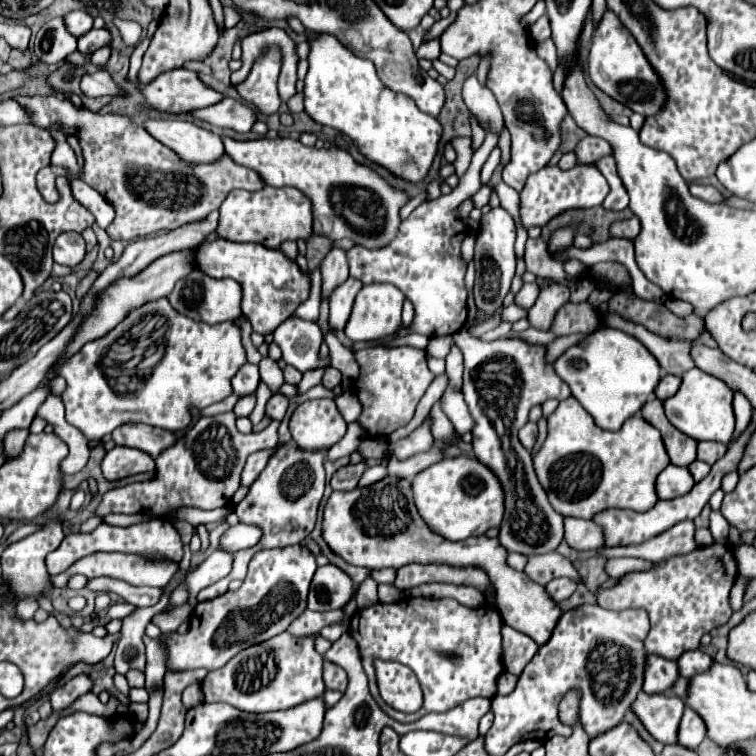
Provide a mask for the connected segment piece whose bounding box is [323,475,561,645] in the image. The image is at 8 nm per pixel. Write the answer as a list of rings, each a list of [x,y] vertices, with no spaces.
[[[387,475],[385,479],[369,487],[355,487],[353,491],[333,491],[323,513],[323,539],[347,563],[367,569],[399,569],[409,563],[481,567],[483,571],[487,571],[495,587],[497,605],[505,623],[529,635],[539,645],[549,641],[551,631],[561,617],[559,605],[551,601],[545,587],[533,583],[525,573],[519,573],[507,565],[507,551],[505,547],[501,547],[501,543],[497,543],[497,539],[481,535],[463,541],[449,541],[443,535],[437,535],[425,523],[425,519],[421,519],[413,503],[411,483],[407,479]]]

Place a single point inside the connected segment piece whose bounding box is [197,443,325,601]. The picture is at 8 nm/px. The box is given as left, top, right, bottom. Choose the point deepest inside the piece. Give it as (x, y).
(283, 501)

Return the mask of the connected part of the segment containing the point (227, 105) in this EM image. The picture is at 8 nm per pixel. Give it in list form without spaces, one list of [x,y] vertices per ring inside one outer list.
[[[221,99],[221,103],[215,103],[213,107],[203,107],[189,113],[195,119],[207,121],[213,127],[231,129],[237,133],[249,133],[249,129],[255,123],[255,113],[251,107],[235,101],[235,99]]]

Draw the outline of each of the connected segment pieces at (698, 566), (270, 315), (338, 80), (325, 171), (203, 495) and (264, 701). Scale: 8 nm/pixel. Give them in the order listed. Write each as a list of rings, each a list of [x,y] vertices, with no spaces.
[[[729,545],[697,547],[693,553],[657,563],[651,571],[629,573],[619,585],[597,593],[597,603],[611,611],[641,607],[649,613],[651,631],[645,639],[645,649],[651,655],[677,661],[681,653],[699,649],[699,641],[711,629],[721,627],[731,617],[729,589],[737,579],[737,565]]]
[[[217,239],[211,243],[201,243],[195,251],[197,267],[215,279],[231,277],[243,287],[243,315],[247,315],[255,333],[269,335],[279,323],[289,319],[295,309],[309,299],[311,273],[301,271],[301,267],[291,261],[281,249],[269,249],[257,243],[233,243],[227,239]]]
[[[319,33],[313,39],[309,39],[307,61],[309,61],[309,71],[307,71],[305,89],[303,89],[305,113],[309,113],[317,123],[329,125],[329,127],[339,129],[345,135],[349,135],[353,139],[353,143],[357,143],[361,153],[367,155],[371,161],[387,167],[389,171],[393,171],[395,175],[399,175],[411,183],[421,181],[433,163],[437,143],[441,137],[441,125],[437,123],[437,119],[427,113],[421,113],[413,105],[413,101],[409,101],[409,97],[405,99],[405,95],[393,93],[391,89],[387,89],[379,81],[379,77],[375,73],[375,65],[371,61],[365,61],[365,59],[353,55],[353,51],[349,51],[339,39],[335,39],[329,33]]]
[[[223,137],[227,155],[243,167],[257,171],[269,187],[295,187],[309,197],[313,205],[313,235],[329,239],[351,239],[367,249],[387,247],[401,227],[401,207],[409,203],[409,195],[389,185],[375,169],[355,161],[347,151],[331,145],[323,149],[305,147],[297,139],[253,139],[235,141]]]
[[[221,413],[213,417],[201,417],[195,421],[179,439],[169,447],[169,451],[161,451],[161,455],[155,459],[157,461],[157,475],[155,481],[143,481],[143,483],[133,483],[125,487],[111,489],[103,495],[103,501],[97,509],[97,515],[109,515],[109,513],[149,513],[149,515],[165,515],[177,507],[197,507],[197,509],[217,509],[223,505],[229,505],[233,493],[239,489],[239,475],[243,471],[245,459],[249,453],[263,451],[263,449],[273,449],[277,441],[277,429],[279,421],[271,421],[269,427],[265,427],[259,433],[247,433],[241,435],[235,427],[235,415],[233,413]]]
[[[287,631],[239,651],[225,667],[209,671],[201,683],[205,701],[223,701],[247,713],[281,711],[325,693],[323,657],[315,651],[315,637],[295,637]]]

